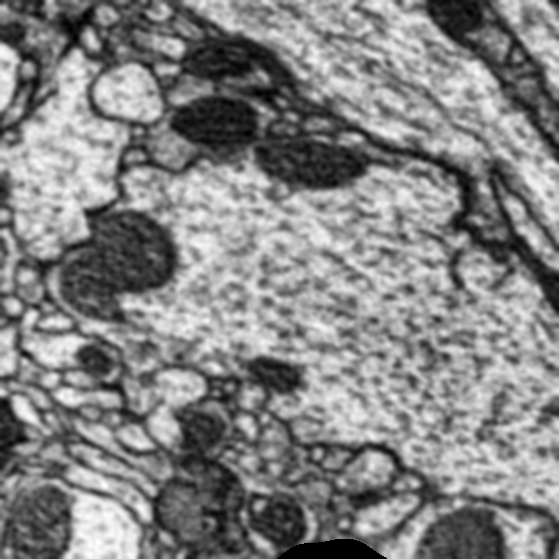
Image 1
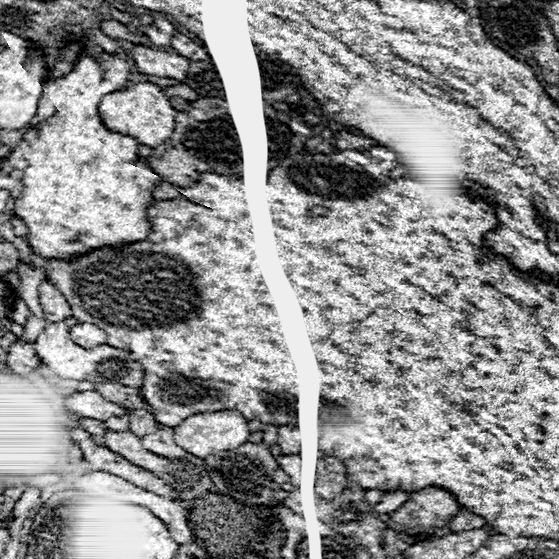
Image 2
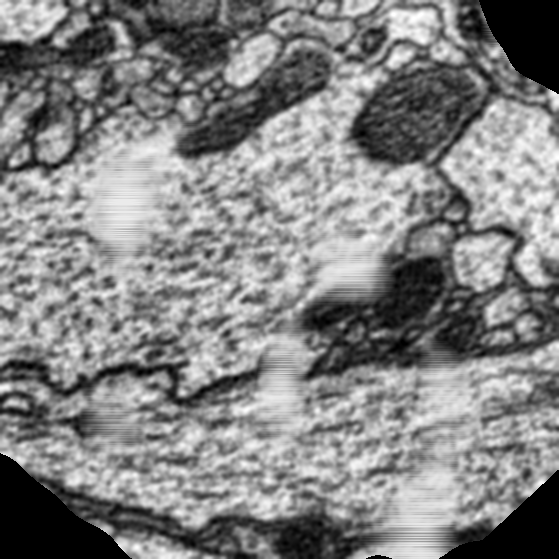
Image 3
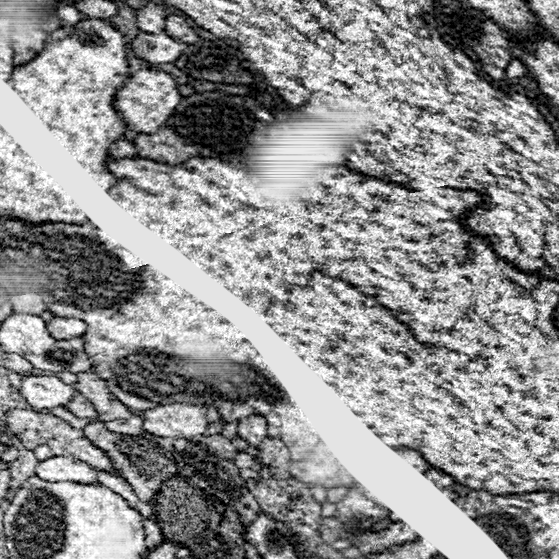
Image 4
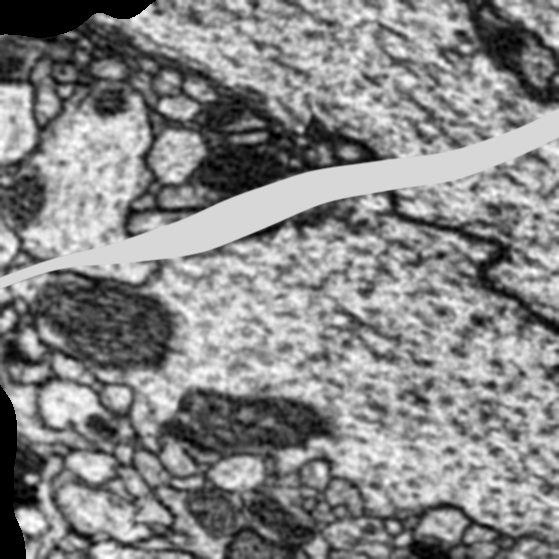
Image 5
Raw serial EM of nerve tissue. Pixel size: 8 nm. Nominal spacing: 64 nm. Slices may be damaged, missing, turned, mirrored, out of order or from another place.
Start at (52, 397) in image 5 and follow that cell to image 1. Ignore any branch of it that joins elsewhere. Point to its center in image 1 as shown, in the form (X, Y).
(58, 352)

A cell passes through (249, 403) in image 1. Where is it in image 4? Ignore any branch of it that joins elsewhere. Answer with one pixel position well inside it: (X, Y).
(254, 429)

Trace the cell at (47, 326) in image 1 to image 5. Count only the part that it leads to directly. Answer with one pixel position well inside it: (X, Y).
(116, 399)

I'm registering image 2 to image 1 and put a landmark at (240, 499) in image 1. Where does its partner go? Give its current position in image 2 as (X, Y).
(285, 539)

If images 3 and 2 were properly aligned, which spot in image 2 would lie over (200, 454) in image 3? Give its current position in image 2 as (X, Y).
(518, 161)

